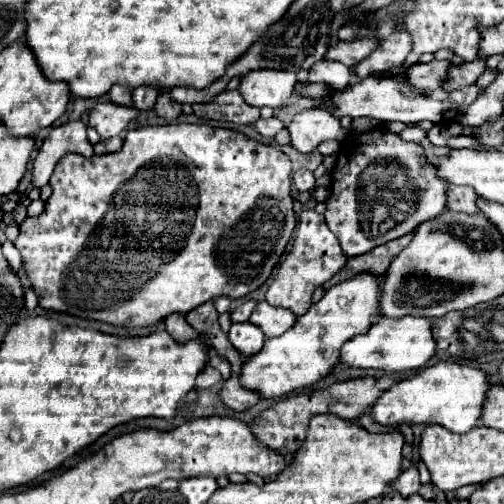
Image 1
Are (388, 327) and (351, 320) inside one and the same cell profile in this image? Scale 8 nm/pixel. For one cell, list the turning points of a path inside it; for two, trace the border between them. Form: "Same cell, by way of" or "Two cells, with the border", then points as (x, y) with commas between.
Two cells, with the border (338, 364), (340, 348), (348, 340), (351, 340), (354, 336), (366, 333), (373, 326), (373, 323), (377, 319), (379, 319), (380, 316)

